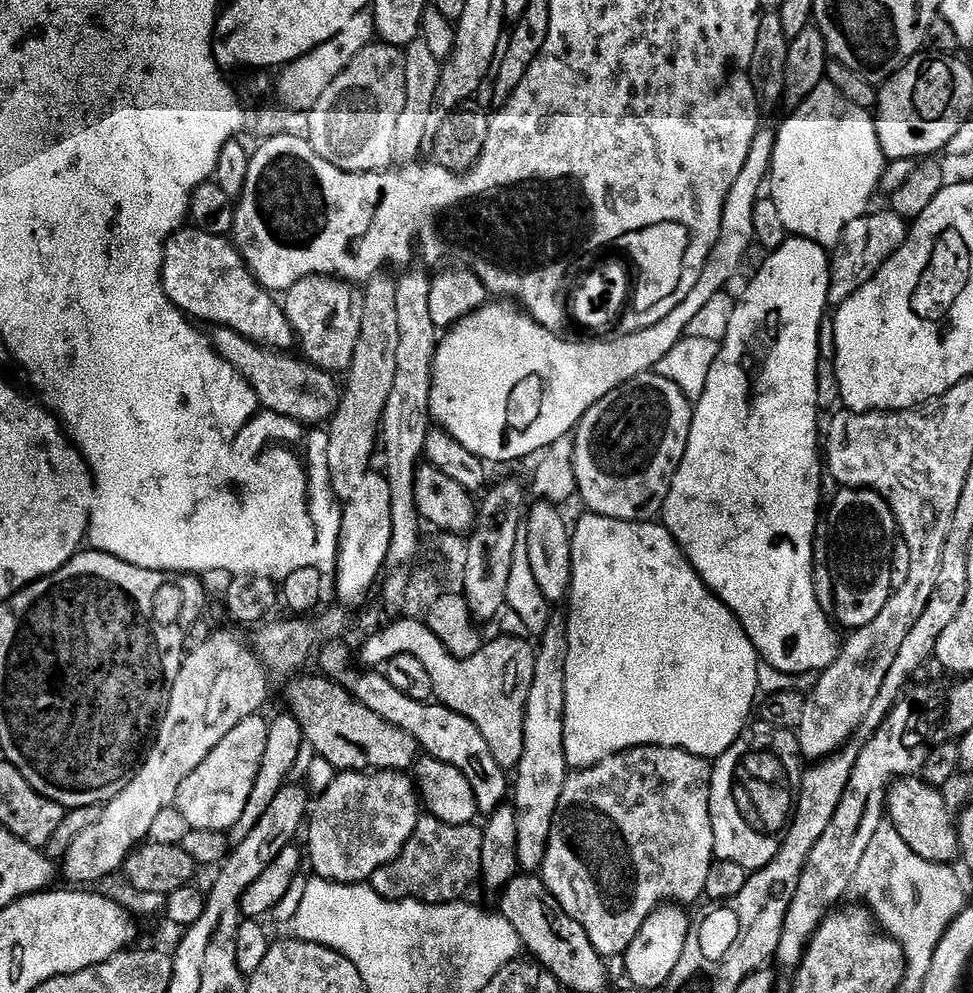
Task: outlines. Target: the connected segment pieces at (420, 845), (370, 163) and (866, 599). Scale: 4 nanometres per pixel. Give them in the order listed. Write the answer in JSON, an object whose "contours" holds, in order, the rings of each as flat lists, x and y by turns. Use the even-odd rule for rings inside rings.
{"contours":[[[421,815,402,854,373,874,370,886,384,900,423,900,426,904,455,901,463,897,460,895,472,883,477,883,482,862,483,837,483,827,475,823,454,826,443,824,433,816]],[[373,42,358,53,326,86,322,98,307,113,308,132,306,138,310,146,314,146,314,154,318,154,334,166,347,172,382,172,393,163,394,126,398,126,398,114,404,105,404,56,401,49,390,44]],[[845,487,843,490,838,491,840,493,837,494,836,497,832,500,832,505,827,505,826,508,826,516,828,512,828,557,826,557,826,563,828,565,828,571,832,578,832,598,834,601,834,609,836,608,836,620,835,623,839,625,841,629,842,627,846,628,845,630,855,630,860,627,866,626,868,623,872,622,876,616,878,616,879,611,882,610,884,604,887,602,887,598,889,593,892,592,891,586,891,565,890,560,886,558,888,554,888,540,884,537,884,528,882,525,876,521,876,516,874,513,868,509,868,500,863,491,857,490,855,488]]]}

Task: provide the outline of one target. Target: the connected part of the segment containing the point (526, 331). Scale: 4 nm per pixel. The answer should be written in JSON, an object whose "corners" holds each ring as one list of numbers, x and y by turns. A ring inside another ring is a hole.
{"corners":[[757,127,746,162,728,191,720,238,707,257,708,265,697,278,696,285,688,293,683,293,684,300,682,296,674,310,666,314,666,318,657,320,654,326,640,332,622,334,616,340,589,339,584,342,588,344,575,344,572,340,563,340,563,335,544,328,523,311,515,307,507,308,504,305,507,303,489,302,469,314,465,320,460,320,453,328,447,329,437,343,432,368,432,389,428,396,431,419,436,419,441,424,437,425,452,439,466,446,470,454,479,456,485,462,493,460,496,464,508,464,511,460,522,459,523,456,535,457,543,453,554,442,565,439,579,424,586,410,594,406,594,402,606,398,606,394,610,394,618,386,659,369,662,358,666,358,666,354,670,354,670,350,674,350,674,346,685,339,684,331,699,321,702,306,706,306,706,302,725,287,724,283,743,262,748,247,753,247,753,220,758,199,756,191,763,184,765,187,769,179,775,141,775,127]]}

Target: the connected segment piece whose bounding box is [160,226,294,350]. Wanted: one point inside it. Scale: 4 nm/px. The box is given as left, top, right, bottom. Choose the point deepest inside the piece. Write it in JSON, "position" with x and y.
{"position":[203,274]}

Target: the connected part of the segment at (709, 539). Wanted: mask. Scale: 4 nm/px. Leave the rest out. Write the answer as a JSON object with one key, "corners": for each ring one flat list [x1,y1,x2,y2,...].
{"corners":[[788,238,785,239,784,243,780,245,780,247,775,251,769,251,767,255,764,257,764,265,761,266,760,269,756,272,756,277,753,278,752,281,748,284,748,289,745,290,744,293,741,294,740,300,735,301,732,317,730,318,730,326,726,330,726,338,724,340,719,341,718,351,716,353,716,357,714,358,714,362,710,366,710,374,706,374,706,380,704,382,704,387,699,389,698,395,695,397,697,400,694,400,694,407,692,409,692,423,687,425,686,428,686,443,684,444,684,456,680,459,680,465,676,467,676,472,672,476,672,484,668,487,668,496,664,500,664,506,662,509,662,523,665,528,667,528,668,533,676,539,677,546,680,547,681,552,684,553,685,558,687,558,689,564,691,564,692,569,697,572,697,574,704,579,704,584,707,586,709,592,712,593,713,597,721,605,725,604,726,607,729,608,730,611,736,615,735,623,739,625,742,629,743,635,748,637,748,641,751,642,753,648,756,649,757,657,767,667,773,668,774,670,778,670,779,672,784,672,788,676,793,678,799,678,803,672,813,672,813,674,819,674,824,671,825,668,828,668,832,663,835,662,836,654,838,651,838,640,836,642,836,632,837,629,833,627,830,623,828,625,828,620,824,617,825,609,821,607,818,603,813,589,811,587,805,586,803,588,802,585,796,584,796,576,804,576,804,578,811,577,812,569,814,567,814,559,812,560,812,539,816,536,816,515,821,515,822,512,822,504,820,508,820,472,822,476,822,456,818,451,818,436,816,440,816,367,820,364,820,359,822,359,822,353,820,351,820,326,825,323,826,316,824,316,824,308,827,309,829,307,828,303,828,286,830,283,830,256,821,245,815,244,812,240,806,240,803,238]]}

